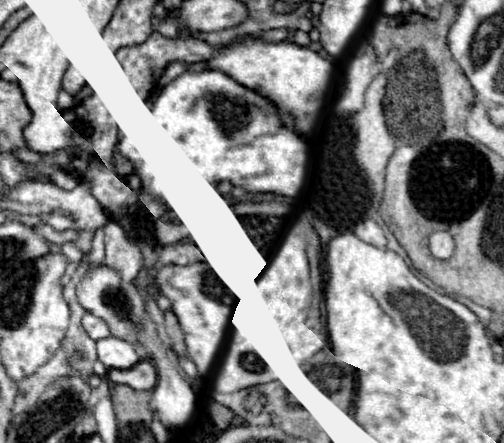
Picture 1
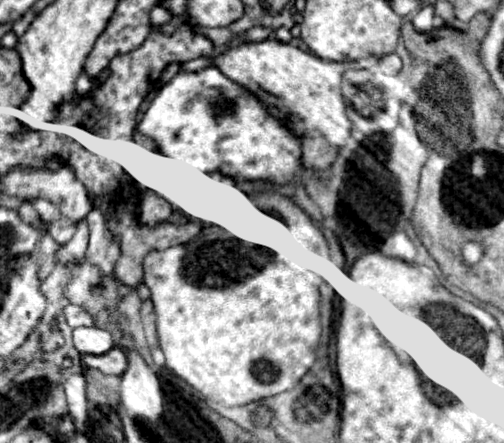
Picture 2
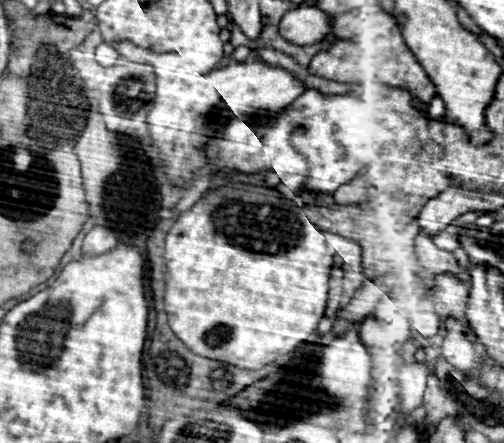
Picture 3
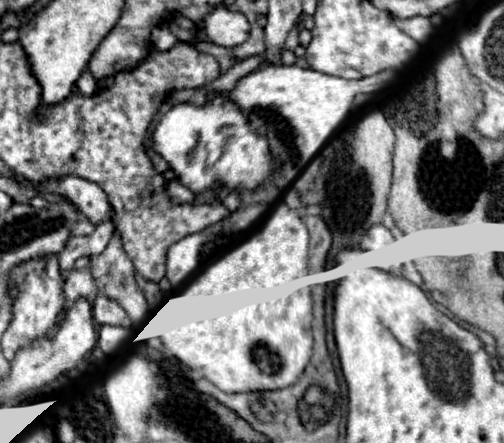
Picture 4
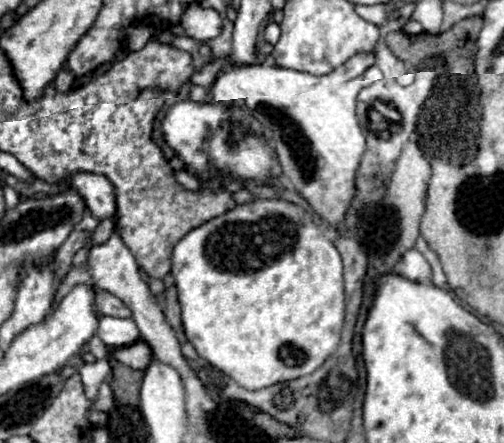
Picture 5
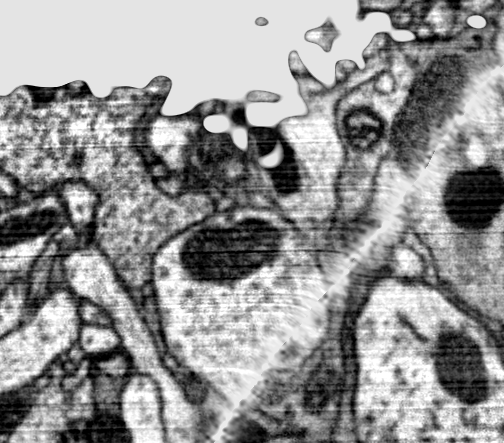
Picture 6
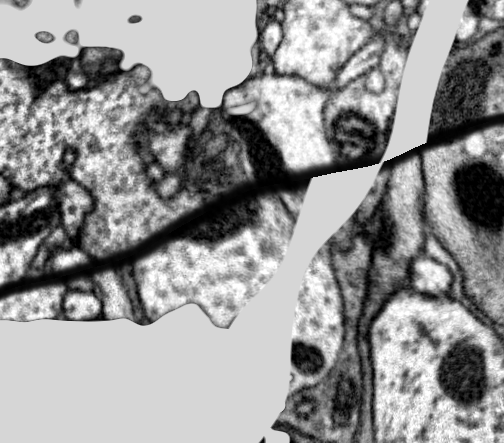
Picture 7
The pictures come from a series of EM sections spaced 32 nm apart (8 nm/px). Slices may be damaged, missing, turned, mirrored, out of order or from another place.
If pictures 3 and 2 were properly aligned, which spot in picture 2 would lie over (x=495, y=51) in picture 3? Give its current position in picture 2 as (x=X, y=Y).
(x=23, y=24)

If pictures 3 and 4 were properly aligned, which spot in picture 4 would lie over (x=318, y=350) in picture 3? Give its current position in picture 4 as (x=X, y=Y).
(x=156, y=362)

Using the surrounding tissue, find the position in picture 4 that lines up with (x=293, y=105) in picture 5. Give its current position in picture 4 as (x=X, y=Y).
(x=286, y=104)

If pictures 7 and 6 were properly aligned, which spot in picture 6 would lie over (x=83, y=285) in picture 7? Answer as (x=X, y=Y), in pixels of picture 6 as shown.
(x=103, y=321)

